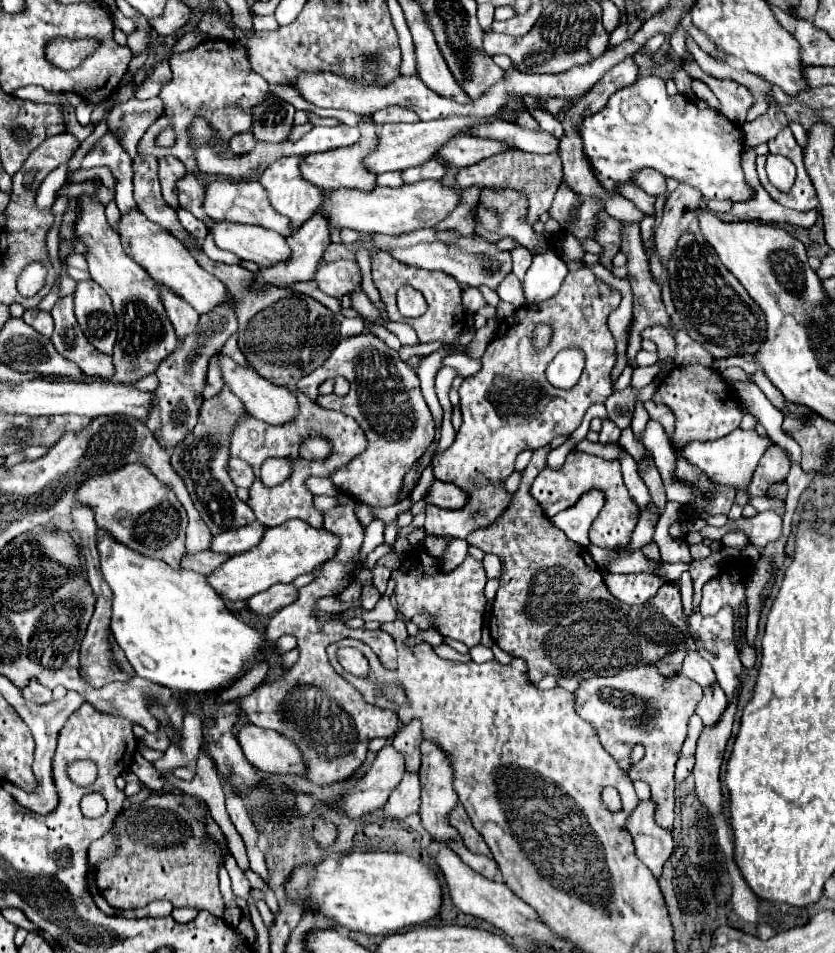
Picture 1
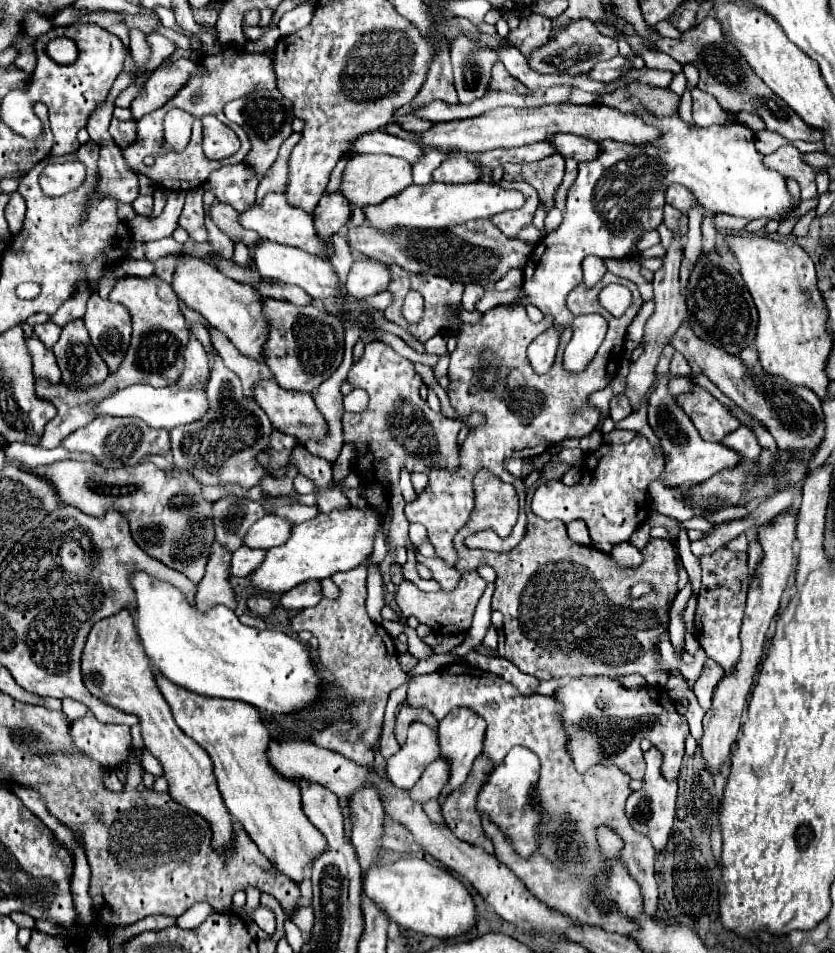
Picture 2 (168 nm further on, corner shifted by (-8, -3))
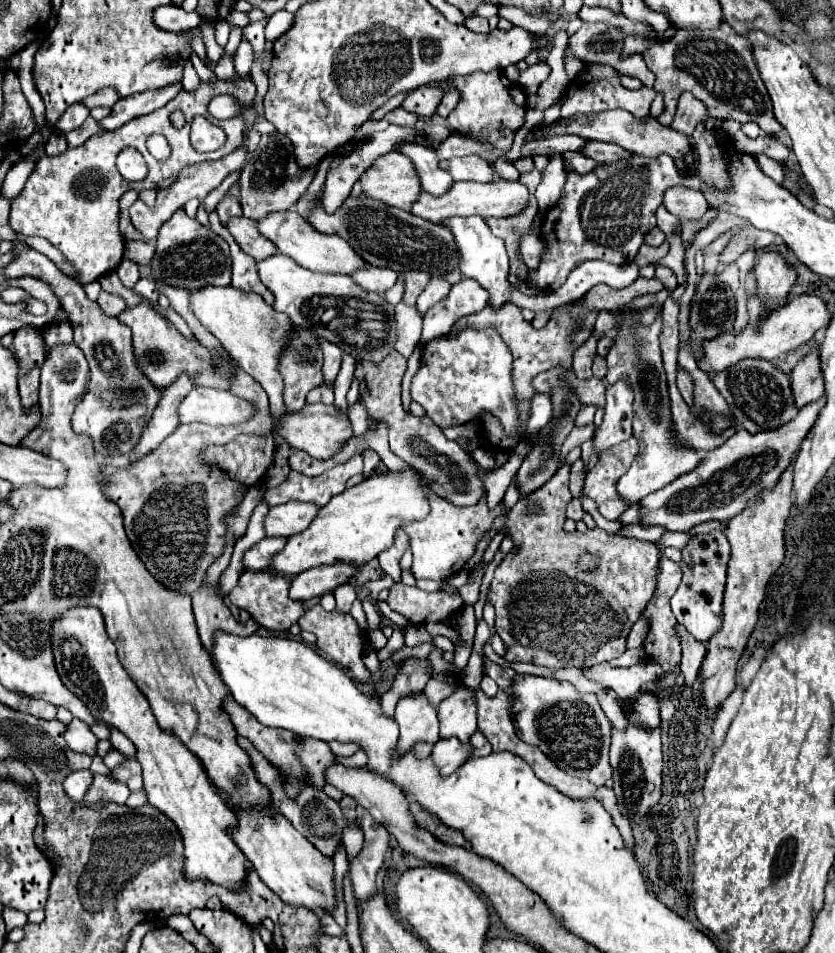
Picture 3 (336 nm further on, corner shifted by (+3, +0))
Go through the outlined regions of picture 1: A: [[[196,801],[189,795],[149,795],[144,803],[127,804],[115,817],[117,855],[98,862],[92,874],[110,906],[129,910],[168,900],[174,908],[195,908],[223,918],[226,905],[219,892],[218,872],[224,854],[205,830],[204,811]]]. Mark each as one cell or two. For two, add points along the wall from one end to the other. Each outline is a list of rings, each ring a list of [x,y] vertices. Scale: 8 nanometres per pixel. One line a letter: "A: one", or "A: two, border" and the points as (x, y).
A: one

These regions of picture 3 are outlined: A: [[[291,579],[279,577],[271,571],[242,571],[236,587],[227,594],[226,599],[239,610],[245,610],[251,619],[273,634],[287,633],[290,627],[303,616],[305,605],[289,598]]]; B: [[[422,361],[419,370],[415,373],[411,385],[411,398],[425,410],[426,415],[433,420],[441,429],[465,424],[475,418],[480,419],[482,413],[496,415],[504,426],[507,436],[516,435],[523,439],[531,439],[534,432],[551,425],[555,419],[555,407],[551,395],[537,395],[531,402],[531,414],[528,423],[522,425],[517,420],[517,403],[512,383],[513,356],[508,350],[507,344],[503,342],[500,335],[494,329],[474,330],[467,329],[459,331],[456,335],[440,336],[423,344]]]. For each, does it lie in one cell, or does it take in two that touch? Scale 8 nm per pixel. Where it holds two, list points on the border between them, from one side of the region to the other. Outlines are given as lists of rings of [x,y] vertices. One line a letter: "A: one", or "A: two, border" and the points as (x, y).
A: one
B: one

